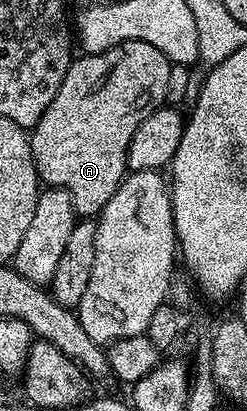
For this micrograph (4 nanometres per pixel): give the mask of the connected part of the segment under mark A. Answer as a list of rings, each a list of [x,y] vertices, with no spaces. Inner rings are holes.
[[[124,41],[110,49],[110,57],[107,49],[106,59],[98,59],[98,53],[77,56],[66,71],[66,79],[62,79],[58,95],[54,95],[50,107],[46,107],[42,119],[38,119],[38,123],[31,130],[30,140],[37,178],[45,186],[66,190],[76,208],[77,218],[92,219],[100,214],[124,180],[128,169],[130,139],[134,139],[134,131],[138,131],[142,119],[146,119],[146,115],[165,104],[173,67],[166,55],[158,51],[158,47],[150,47],[150,43],[145,41]],[[128,75],[130,93],[106,93],[106,87],[112,87],[112,83],[114,89],[126,89]]]

